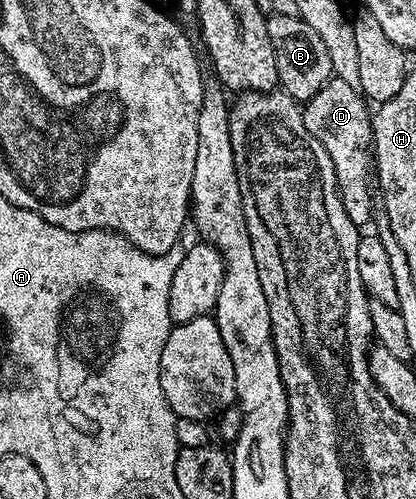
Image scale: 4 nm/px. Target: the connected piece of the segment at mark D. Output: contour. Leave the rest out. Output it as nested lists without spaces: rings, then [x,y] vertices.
[[[333,76],[310,101],[305,102],[302,109],[304,127],[320,139],[324,151],[328,151],[328,159],[332,159],[344,212],[359,227],[369,226],[376,212],[376,193],[372,188],[372,113],[366,108],[368,102],[355,86]]]

